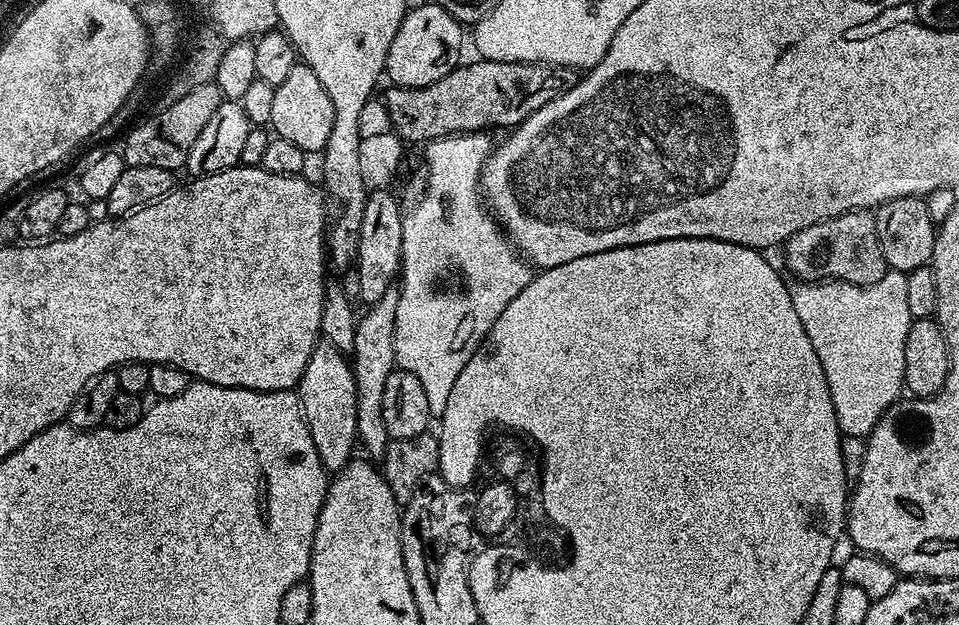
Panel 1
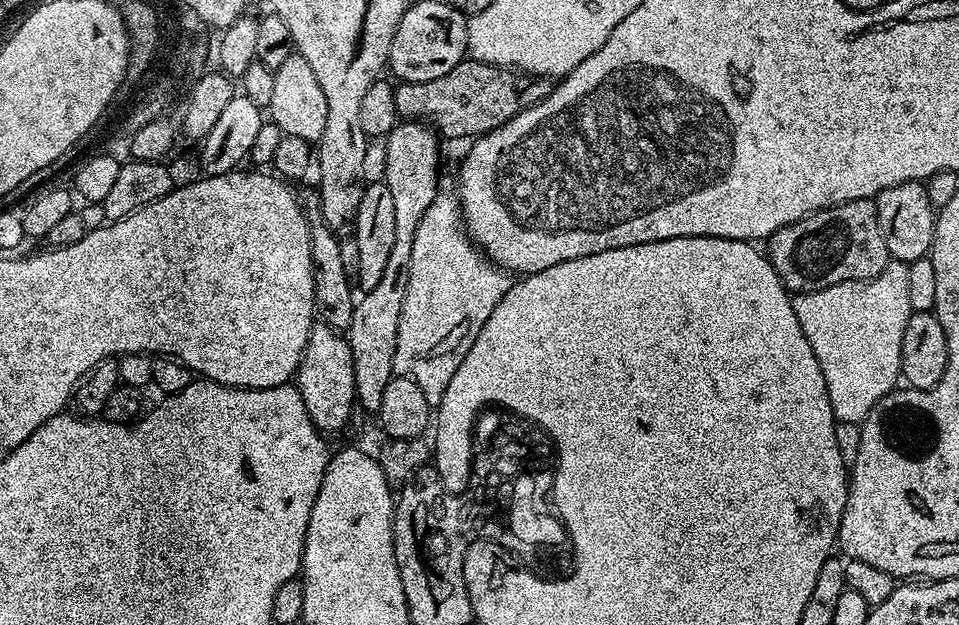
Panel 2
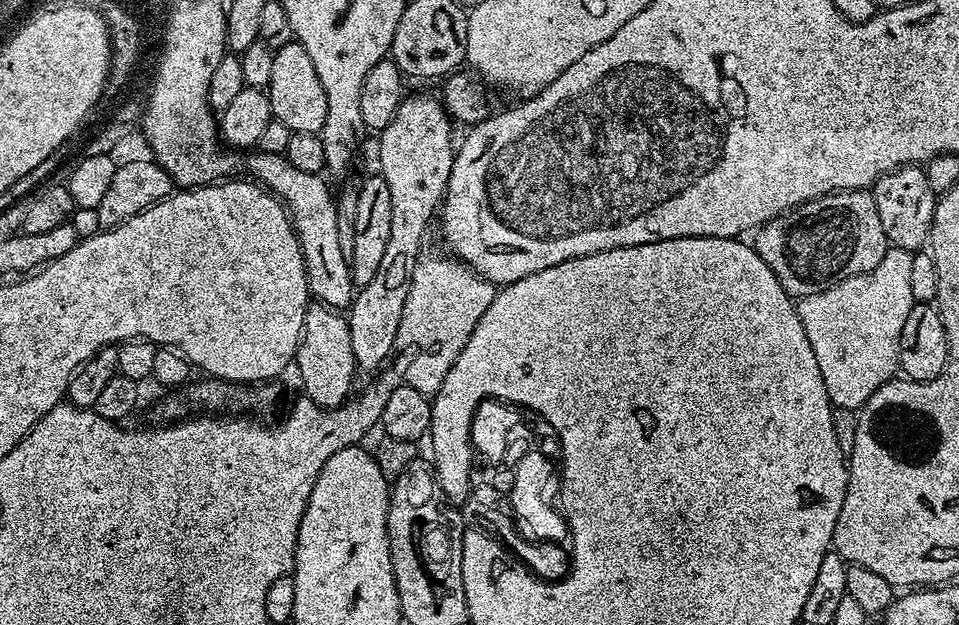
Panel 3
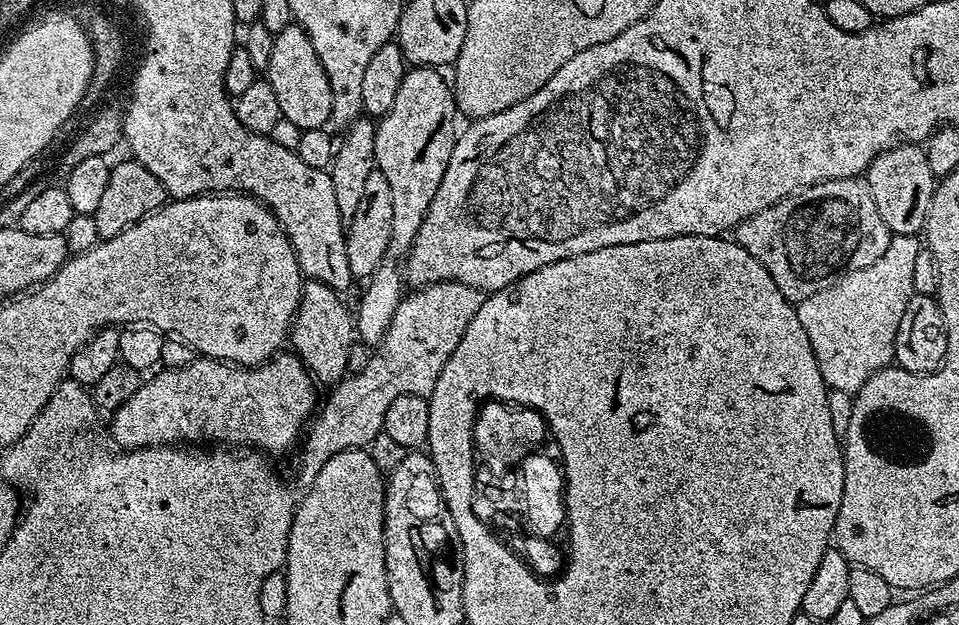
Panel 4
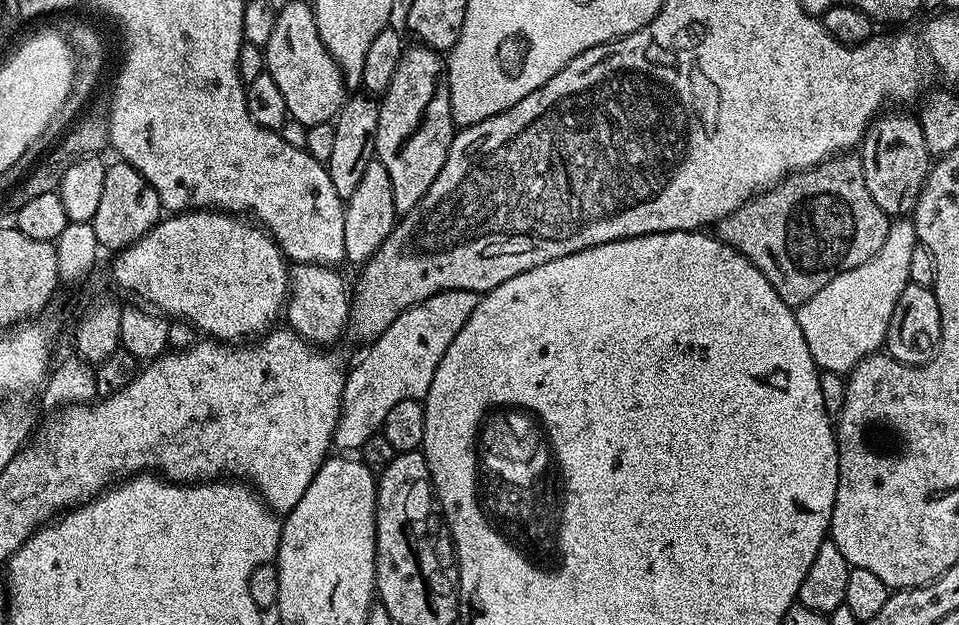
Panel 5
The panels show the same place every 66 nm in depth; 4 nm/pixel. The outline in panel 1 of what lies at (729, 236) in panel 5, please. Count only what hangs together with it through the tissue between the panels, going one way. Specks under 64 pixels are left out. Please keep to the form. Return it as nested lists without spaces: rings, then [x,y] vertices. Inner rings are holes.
[[[868,210],[814,222],[814,226],[806,226],[806,230],[798,230],[789,238],[782,252],[789,270],[796,275],[793,277],[800,282],[841,280],[847,284],[873,284],[890,270],[878,242],[875,215]]]

